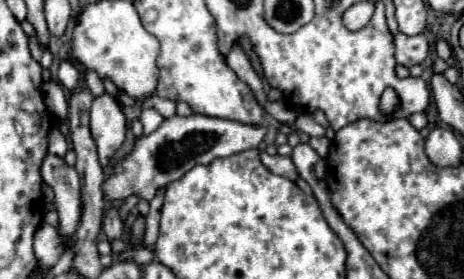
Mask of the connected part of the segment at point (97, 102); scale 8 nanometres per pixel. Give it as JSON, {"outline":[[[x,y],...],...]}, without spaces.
{"outline":[[[104,94],[94,98],[90,110],[90,132],[98,148],[100,164],[108,166],[126,136],[126,116],[112,96]]]}

